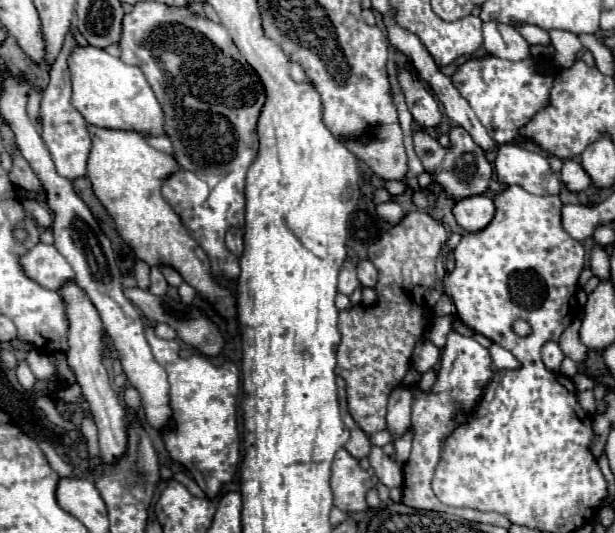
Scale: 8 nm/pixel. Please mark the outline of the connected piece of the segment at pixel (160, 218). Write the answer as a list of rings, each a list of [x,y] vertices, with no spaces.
[[[88,124],[88,134],[92,138],[92,148],[90,148],[90,156],[88,156],[88,178],[92,180],[92,190],[94,190],[96,198],[102,202],[102,206],[114,218],[116,230],[118,230],[120,238],[134,250],[134,254],[140,260],[148,262],[150,266],[168,264],[168,266],[176,268],[190,286],[194,286],[204,298],[208,298],[210,302],[216,304],[216,310],[222,316],[228,318],[230,332],[234,334],[236,332],[236,306],[234,306],[234,298],[230,296],[230,292],[226,288],[222,288],[222,286],[218,286],[214,282],[214,278],[210,274],[210,262],[208,262],[204,250],[200,250],[196,240],[190,238],[190,234],[182,226],[180,218],[172,210],[172,206],[160,194],[162,180],[178,170],[176,160],[170,154],[158,152],[152,146],[148,146],[146,140],[138,132],[134,132],[134,130],[110,130],[110,128],[100,128],[100,126]]]

